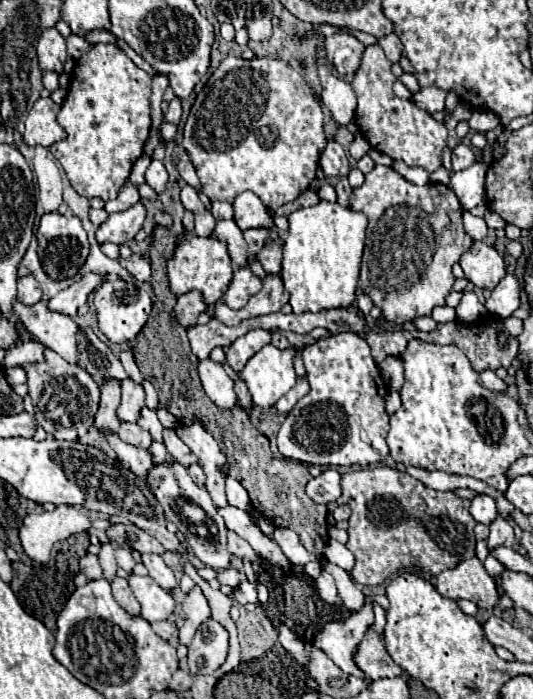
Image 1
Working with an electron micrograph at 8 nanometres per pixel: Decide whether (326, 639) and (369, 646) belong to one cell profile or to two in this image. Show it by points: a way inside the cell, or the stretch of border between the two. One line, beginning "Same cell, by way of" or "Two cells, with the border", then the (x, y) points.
Two cells, with the border (363, 673), (354, 663), (355, 648), (358, 647), (360, 641), (364, 638), (366, 631), (369, 631), (369, 628), (373, 626)

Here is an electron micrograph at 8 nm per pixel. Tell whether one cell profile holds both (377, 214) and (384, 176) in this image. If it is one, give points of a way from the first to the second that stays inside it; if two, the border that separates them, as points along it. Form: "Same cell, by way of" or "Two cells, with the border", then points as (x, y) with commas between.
Same cell, by way of (387, 195)

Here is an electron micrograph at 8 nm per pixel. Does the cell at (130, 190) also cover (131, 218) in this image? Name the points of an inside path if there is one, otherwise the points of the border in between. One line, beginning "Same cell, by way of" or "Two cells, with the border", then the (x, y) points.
Two cells, with the border (109, 214), (117, 213), (120, 211), (126, 211), (126, 209), (133, 207), (134, 205), (136, 205), (136, 203), (138, 203), (138, 201), (141, 201)

